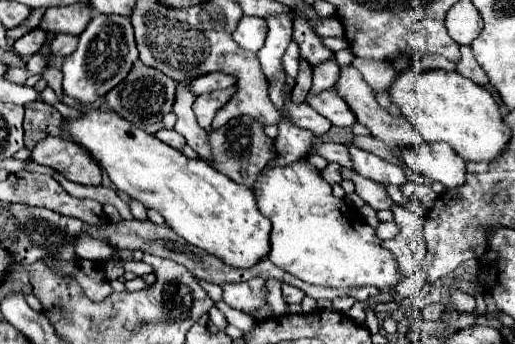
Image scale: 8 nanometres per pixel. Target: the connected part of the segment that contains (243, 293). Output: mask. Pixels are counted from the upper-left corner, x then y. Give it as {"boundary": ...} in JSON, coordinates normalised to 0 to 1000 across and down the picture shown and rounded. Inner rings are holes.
{"boundary":[[[497,805],[474,823],[443,823],[443,828],[427,828],[431,834],[431,869],[462,898],[462,904],[489,904],[489,898],[505,898],[517,881],[517,834],[513,834],[513,811]]]}

